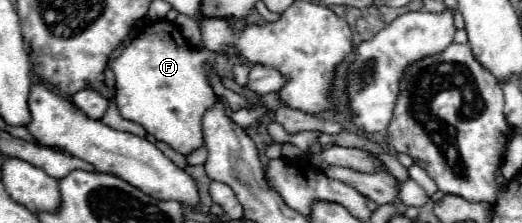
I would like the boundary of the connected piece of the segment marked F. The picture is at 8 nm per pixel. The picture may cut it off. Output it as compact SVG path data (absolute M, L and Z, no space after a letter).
M169 21L147 25L125 51L109 61L115 75L115 97L121 117L139 123L157 141L189 155L203 145L203 115L217 103L209 73L215 69L215 53L193 49L181 31Z

